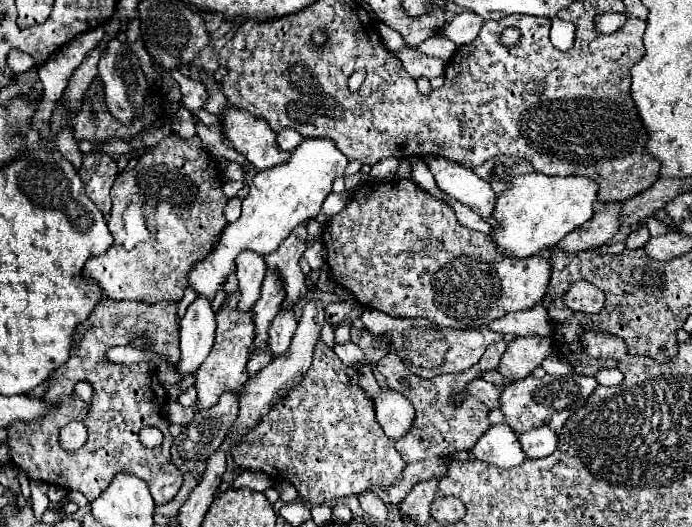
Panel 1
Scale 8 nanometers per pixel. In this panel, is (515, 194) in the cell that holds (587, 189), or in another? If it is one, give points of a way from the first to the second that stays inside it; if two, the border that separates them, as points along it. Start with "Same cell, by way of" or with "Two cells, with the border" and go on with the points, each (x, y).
Same cell, by way of (560, 193)

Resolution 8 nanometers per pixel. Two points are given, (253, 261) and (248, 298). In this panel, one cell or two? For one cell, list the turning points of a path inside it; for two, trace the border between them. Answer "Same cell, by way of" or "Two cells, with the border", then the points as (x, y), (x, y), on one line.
Same cell, by way of (246, 280)

